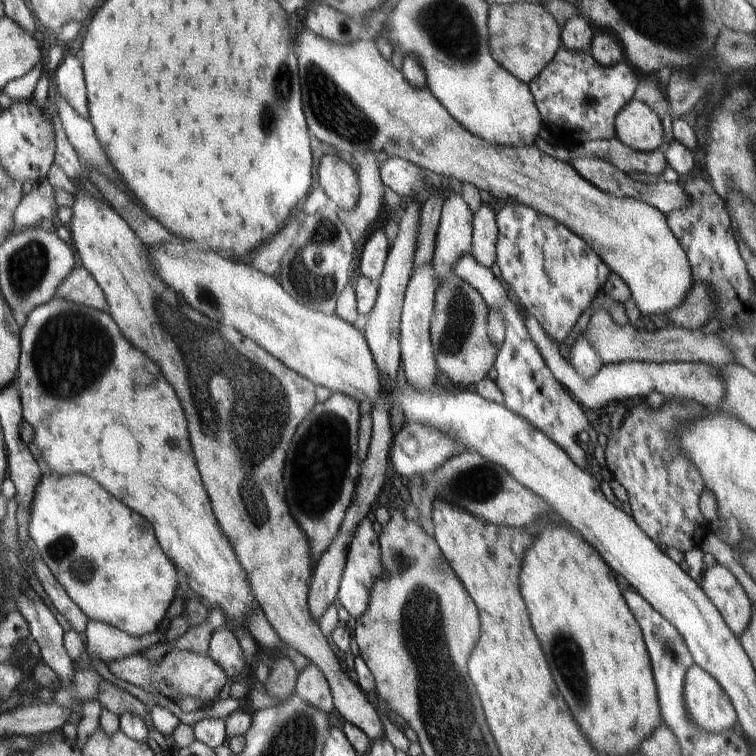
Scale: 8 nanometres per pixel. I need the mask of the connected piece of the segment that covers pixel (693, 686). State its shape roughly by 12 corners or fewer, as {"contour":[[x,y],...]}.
{"contour":[[694,663],[684,676],[684,706],[702,732],[737,722],[726,692]]}

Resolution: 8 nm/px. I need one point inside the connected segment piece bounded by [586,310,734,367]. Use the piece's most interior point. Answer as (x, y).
(614, 344)

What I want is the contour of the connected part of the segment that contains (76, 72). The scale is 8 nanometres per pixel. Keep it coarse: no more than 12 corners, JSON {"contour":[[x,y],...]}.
{"contour":[[66,56],[53,78],[60,94],[82,118],[89,118],[82,64]]}

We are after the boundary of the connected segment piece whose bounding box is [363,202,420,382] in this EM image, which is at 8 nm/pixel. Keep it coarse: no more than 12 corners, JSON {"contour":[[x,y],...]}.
{"contour":[[420,206],[398,215],[377,299],[363,328],[380,374],[400,369],[403,298]]}

